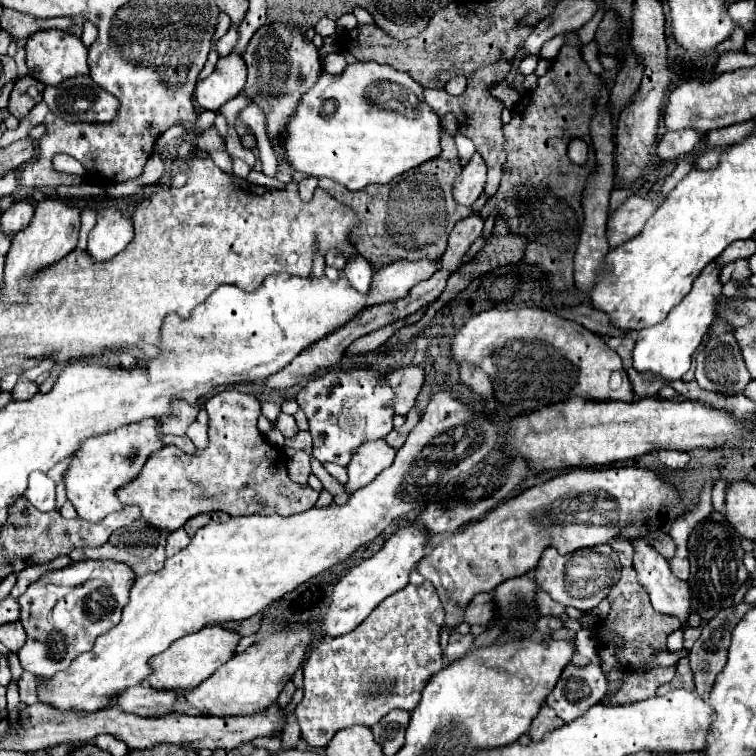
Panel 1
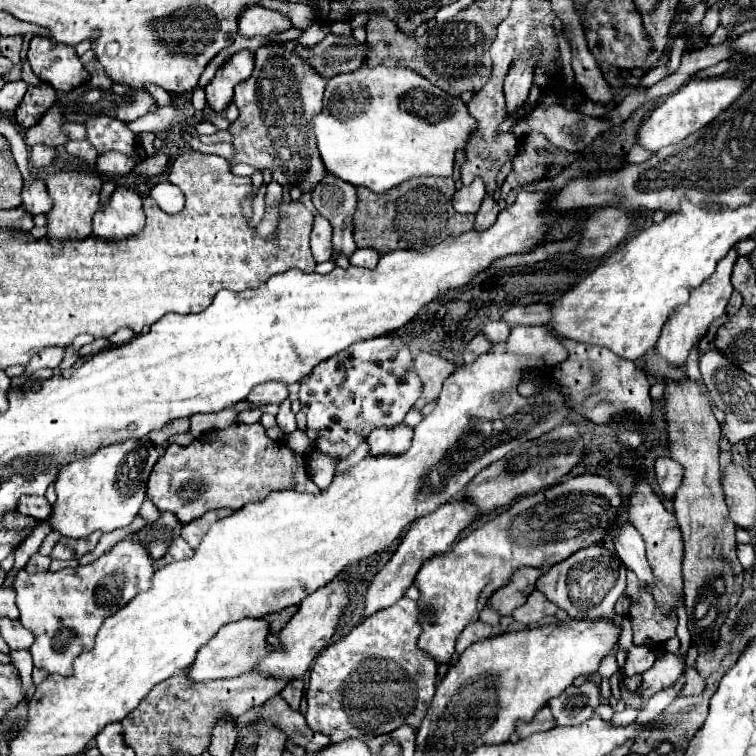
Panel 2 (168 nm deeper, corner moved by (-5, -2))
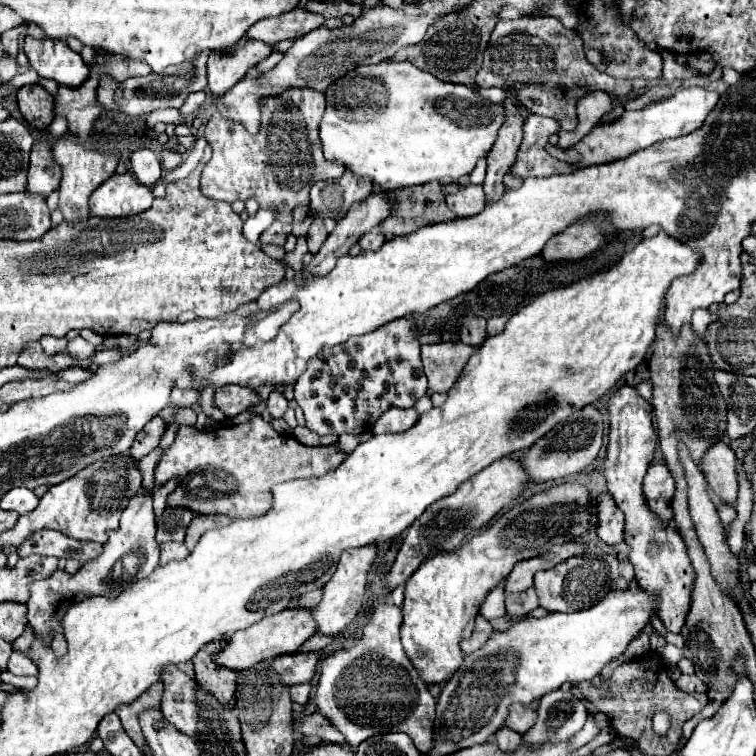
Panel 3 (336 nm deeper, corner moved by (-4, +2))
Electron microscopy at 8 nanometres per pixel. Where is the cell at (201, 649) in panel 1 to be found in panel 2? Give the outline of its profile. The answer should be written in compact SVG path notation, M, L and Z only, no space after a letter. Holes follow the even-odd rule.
M241 619L235 623L229 623L221 627L213 639L209 639L195 657L195 663L187 667L187 677L191 681L215 681L215 679L231 679L237 677L251 667L265 655L265 637L269 633L269 627L263 619Z

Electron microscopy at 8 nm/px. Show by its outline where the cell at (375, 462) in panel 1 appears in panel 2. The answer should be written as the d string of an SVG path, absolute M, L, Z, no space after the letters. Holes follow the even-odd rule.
M405 423L395 427L379 427L367 437L369 457L381 455L401 455L409 449L413 439L413 429Z

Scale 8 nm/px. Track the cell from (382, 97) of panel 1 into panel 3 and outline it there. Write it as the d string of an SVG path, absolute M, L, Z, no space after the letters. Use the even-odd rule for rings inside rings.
M382 61L378 65L360 65L354 71L350 71L348 75L344 75L340 81L336 81L328 87L328 91L326 91L326 113L324 113L322 125L320 125L320 139L322 139L322 149L324 149L326 159L340 159L356 175L368 175L370 179L374 179L374 185L382 187L384 191L394 191L394 189L400 189L400 187L412 187L412 185L422 185L422 183L430 183L430 181L458 181L460 177L470 175L472 169L476 167L476 161L480 157L486 157L490 147L494 145L494 141L498 137L498 129L504 123L504 113L506 113L504 105L490 103L488 99L482 99L478 95L478 91L472 89L472 87L440 81L434 75L414 67L410 61L402 61L402 63Z

